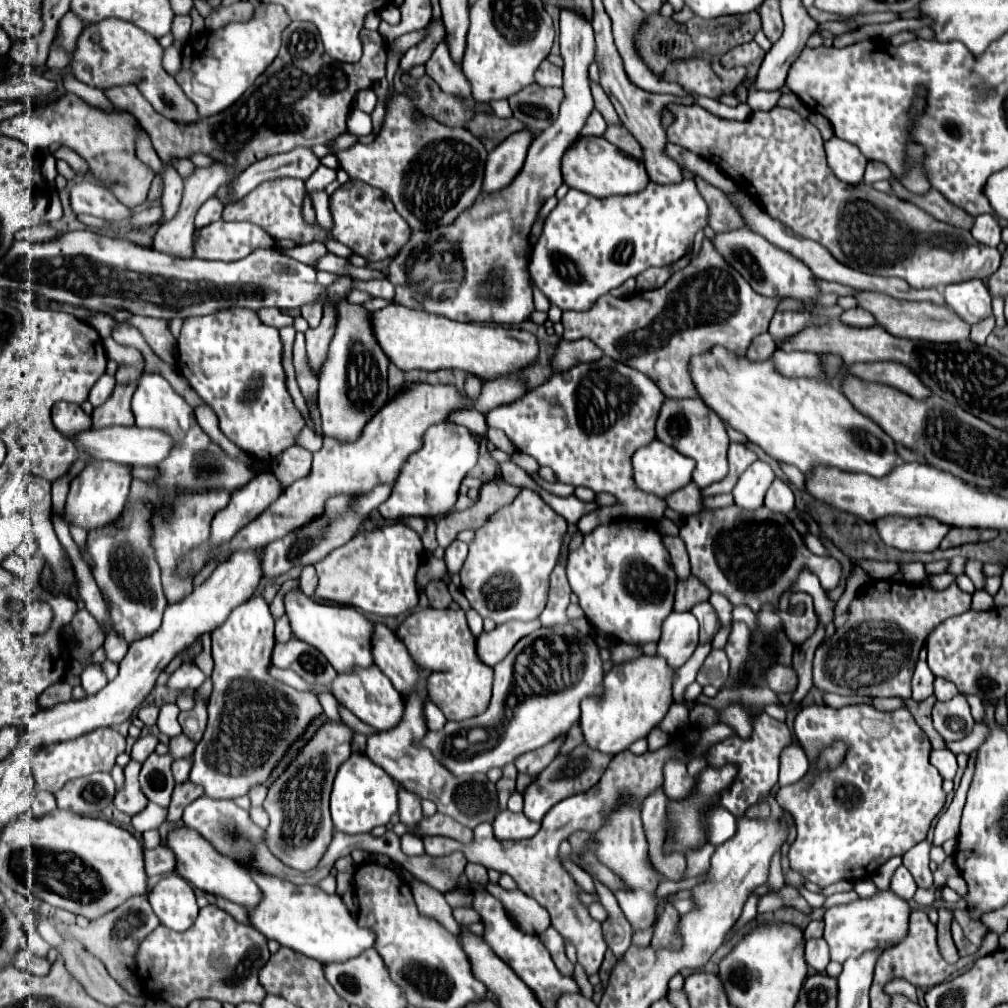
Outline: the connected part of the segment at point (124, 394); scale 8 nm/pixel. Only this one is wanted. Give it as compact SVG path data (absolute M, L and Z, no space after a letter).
M138 381L116 383L114 391L92 413L92 427L110 427L110 425L134 425L134 415L130 409L130 399L138 389Z

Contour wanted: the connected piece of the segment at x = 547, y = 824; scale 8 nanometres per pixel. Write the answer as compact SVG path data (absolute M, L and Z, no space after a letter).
M662 747L660 751L654 753L644 753L644 755L634 755L630 751L622 751L614 757L614 761L608 765L606 773L602 775L600 783L594 785L590 791L568 797L560 801L552 811L546 813L542 819L542 829L530 837L530 839L520 839L520 841L498 841L494 837L492 825L482 823L474 829L474 839L470 843L460 843L450 837L442 835L420 835L424 839L424 847L428 855L450 855L454 851L460 851L466 861L470 863L480 863L486 869L496 869L498 873L508 873L520 891L524 891L528 897L536 899L552 919L552 927L558 929L566 939L570 939L578 951L578 963L586 969L588 975L598 973L604 953L606 953L606 943L602 939L602 927L598 921L594 921L588 915L586 905L582 905L576 899L576 893L580 891L574 879L568 875L568 871L562 867L558 861L558 845L562 839L566 839L570 833L576 829L584 829L588 833L596 833L598 827L602 827L602 819L618 807L618 801L626 795L632 795L638 799L638 803L644 801L646 795L650 795L656 787L662 785L662 767L666 759L670 759L672 751L668 747Z

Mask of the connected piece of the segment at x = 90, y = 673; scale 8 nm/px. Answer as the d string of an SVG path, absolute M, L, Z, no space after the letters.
M92 665L92 667L88 667L88 669L82 673L80 681L82 681L82 687L86 689L88 695L98 693L98 691L108 683L106 677L104 677L104 673L102 673L102 669L100 669L100 665Z

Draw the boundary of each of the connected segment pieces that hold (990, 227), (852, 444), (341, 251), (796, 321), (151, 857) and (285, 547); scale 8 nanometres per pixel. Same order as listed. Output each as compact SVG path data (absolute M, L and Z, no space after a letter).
M978 215L972 227L972 235L980 243L996 247L1000 243L1000 225L992 215Z
M712 347L710 351L706 351L706 355L694 355L694 359L690 359L690 377L694 377L694 387L698 391L698 395L710 405L714 407L714 411L730 425L734 427L736 431L744 433L754 445L762 447L770 457L778 459L778 461L784 461L784 463L792 463L796 465L802 473L810 471L812 465L832 465L832 467L838 467L842 471L852 471L852 473L868 473L868 475L874 475L874 477L884 477L890 473L890 469L898 463L898 453L896 453L896 447L894 447L894 441L872 421L868 419L866 415L862 415L860 411L856 411L852 407L852 403L844 397L844 393L836 387L832 387L830 383L818 383L818 379L790 379L790 377L784 377L784 375L778 375L778 371L774 371L774 361L772 359L766 359L766 361L760 361L760 363L754 363L750 359L746 359L746 355L734 355L732 351L726 351L724 347Z
M326 237L326 249L330 251L330 253L334 253L334 255L338 255L338 257L348 257L348 255L352 255L352 251L350 249L346 249L342 243L338 243L338 241L332 241L332 237Z
M776 311L768 333L774 337L774 341L784 341L802 331L806 327L806 321L808 319L802 315L802 311Z
M158 845L152 851L144 851L144 869L146 869L147 890L149 891L160 881L162 876L174 871L172 851L168 851L166 845Z
M378 485L374 487L370 493L358 497L354 503L348 497L332 497L326 503L326 519L316 519L300 529L296 529L294 533L286 535L284 539L278 539L274 543L270 543L260 559L260 569L262 569L262 577L266 579L274 579L280 577L284 573L288 573L292 567L304 567L304 565L316 565L318 561L322 561L330 551L334 551L336 547L342 547L344 543L348 543L358 525L364 521L364 517L374 511L380 503L384 503L384 499L390 495L392 485Z

